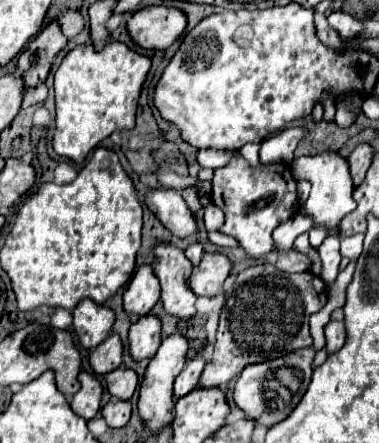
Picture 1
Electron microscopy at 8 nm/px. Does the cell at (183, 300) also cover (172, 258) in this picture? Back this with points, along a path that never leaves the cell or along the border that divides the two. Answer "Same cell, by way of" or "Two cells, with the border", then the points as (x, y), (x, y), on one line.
Same cell, by way of (170, 279)

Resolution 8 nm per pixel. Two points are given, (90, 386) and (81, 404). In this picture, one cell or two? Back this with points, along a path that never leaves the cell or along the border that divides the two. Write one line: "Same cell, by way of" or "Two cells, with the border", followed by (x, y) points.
Same cell, by way of (87, 395)

